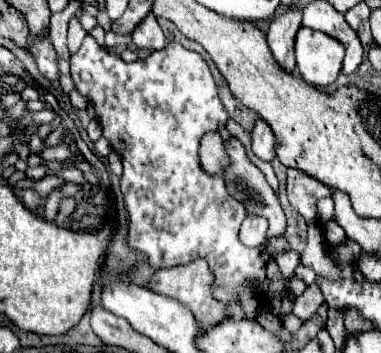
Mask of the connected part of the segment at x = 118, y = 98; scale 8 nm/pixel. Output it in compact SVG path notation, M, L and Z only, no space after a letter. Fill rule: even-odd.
M86 36L82 48L72 54L70 64L76 90L94 102L102 134L108 138L110 146L122 156L124 162L122 192L130 220L128 244L136 252L144 254L150 266L154 266L156 270L178 266L182 262L188 264L196 258L206 258L216 276L214 298L224 302L236 316L240 314L240 284L246 284L248 290L252 290L262 302L264 294L268 294L268 298L280 296L280 292L286 290L286 284L280 280L274 258L266 252L264 246L248 248L238 240L240 224L246 218L244 206L226 192L224 180L220 176L208 176L206 172L202 172L198 162L200 138L206 132L216 132L216 128L224 126L228 118L228 112L218 98L208 62L198 52L186 50L178 42L168 42L164 50L152 52L144 60L124 62L108 54L106 48L98 46L92 36Z

